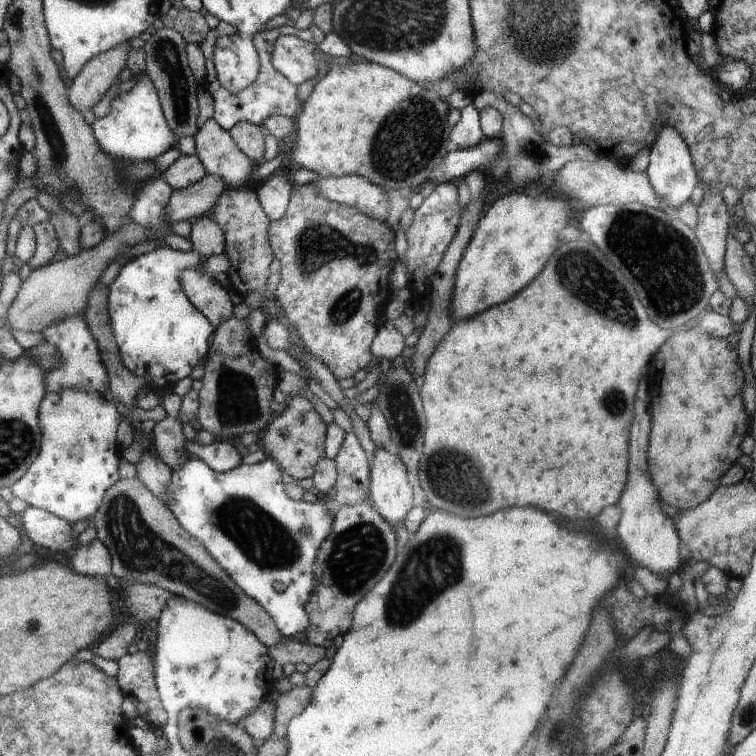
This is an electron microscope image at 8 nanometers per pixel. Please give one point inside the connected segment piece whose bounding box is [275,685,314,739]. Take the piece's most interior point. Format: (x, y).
(290, 704)

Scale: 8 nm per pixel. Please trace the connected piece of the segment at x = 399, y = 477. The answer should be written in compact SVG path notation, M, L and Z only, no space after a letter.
M376 447L374 458L371 460L372 466L372 487L369 501L377 510L392 524L402 522L413 508L413 480L405 466L403 459L397 451L390 451L385 447Z

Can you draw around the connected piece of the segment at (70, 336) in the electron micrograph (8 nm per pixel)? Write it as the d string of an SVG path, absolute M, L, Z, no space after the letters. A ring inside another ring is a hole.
M85 314L69 317L66 321L58 322L51 328L44 330L42 334L45 336L46 342L60 352L62 358L58 369L47 371L46 394L61 392L68 388L80 388L86 391L97 391L104 397L110 396L108 368L103 364L96 337L87 324Z

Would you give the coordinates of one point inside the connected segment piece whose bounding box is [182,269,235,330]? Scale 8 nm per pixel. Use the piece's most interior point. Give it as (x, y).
(213, 300)

